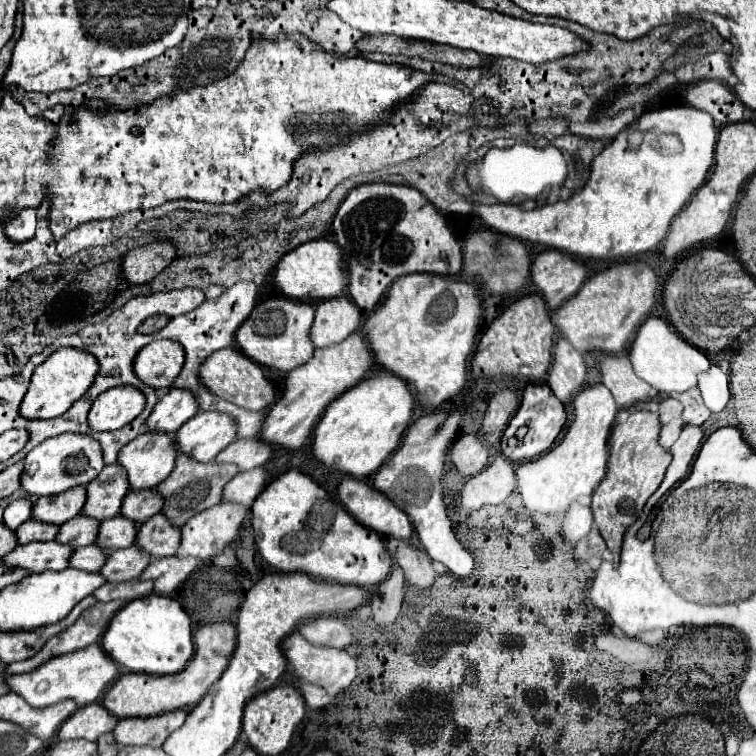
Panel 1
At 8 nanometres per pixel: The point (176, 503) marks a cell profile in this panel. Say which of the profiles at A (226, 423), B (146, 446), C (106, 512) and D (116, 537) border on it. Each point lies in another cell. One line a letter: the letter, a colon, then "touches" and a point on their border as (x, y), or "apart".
A: touches (195, 460)
B: touches (169, 472)
C: apart
D: apart

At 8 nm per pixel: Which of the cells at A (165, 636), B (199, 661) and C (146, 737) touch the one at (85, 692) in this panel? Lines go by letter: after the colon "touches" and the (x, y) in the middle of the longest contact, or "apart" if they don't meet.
A: touches (109, 656)
B: touches (110, 685)
C: apart

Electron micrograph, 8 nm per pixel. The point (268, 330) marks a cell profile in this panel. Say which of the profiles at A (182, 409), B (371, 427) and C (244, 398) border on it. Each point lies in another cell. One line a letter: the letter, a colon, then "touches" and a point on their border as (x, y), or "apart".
A: apart
B: apart
C: touches (247, 356)

